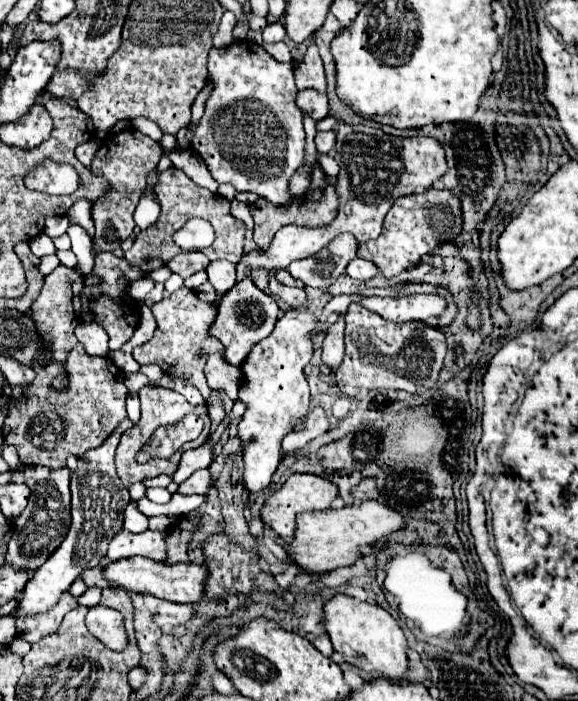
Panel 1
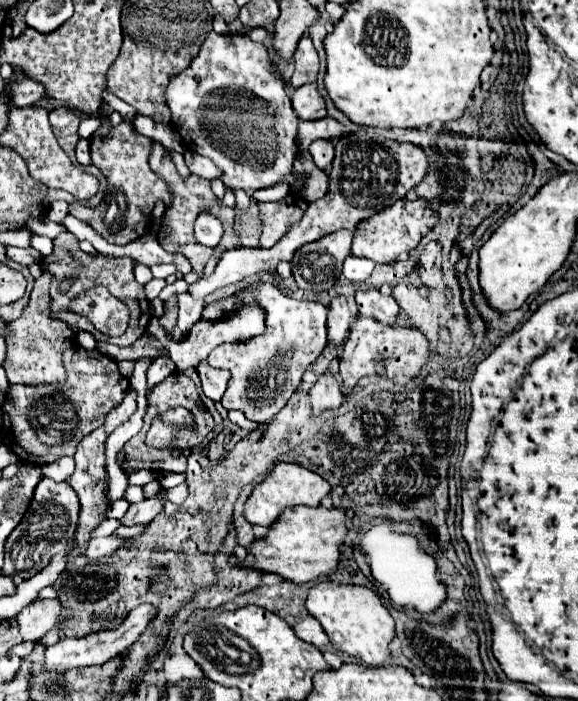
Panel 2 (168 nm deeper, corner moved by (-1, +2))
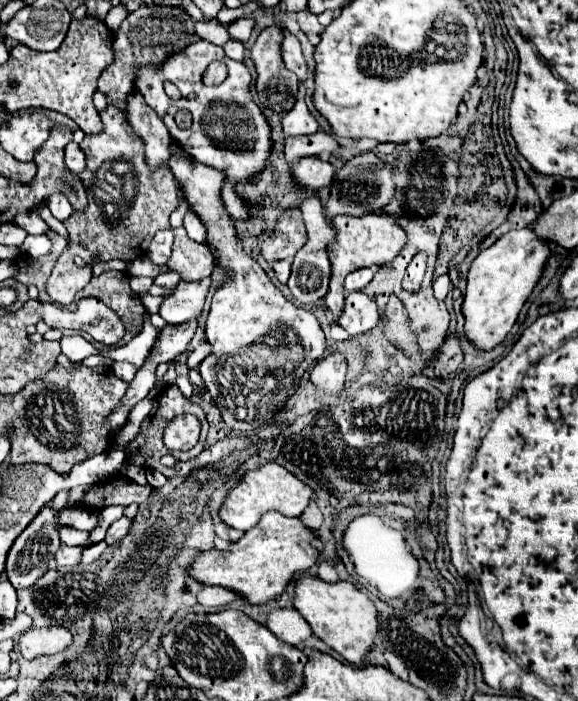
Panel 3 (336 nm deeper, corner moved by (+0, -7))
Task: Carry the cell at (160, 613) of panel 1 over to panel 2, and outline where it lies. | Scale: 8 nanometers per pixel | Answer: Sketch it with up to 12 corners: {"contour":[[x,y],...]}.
{"contour":[[150,603],[118,629],[46,647],[46,667],[102,665],[124,653],[158,615]]}

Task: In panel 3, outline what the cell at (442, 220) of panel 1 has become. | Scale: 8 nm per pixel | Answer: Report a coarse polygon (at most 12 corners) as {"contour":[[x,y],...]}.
{"contour":[[387,214],[335,216],[327,244],[334,320],[345,276],[395,258],[405,232]]}

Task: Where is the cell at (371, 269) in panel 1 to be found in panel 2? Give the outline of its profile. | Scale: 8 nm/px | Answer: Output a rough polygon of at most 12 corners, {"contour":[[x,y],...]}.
{"contour":[[346,257],[342,275],[350,283],[364,283],[374,261]]}

